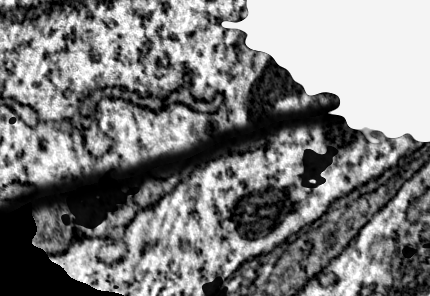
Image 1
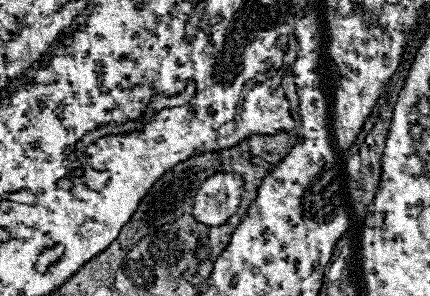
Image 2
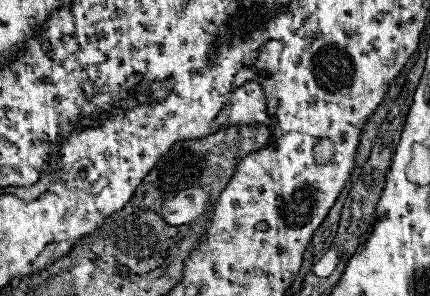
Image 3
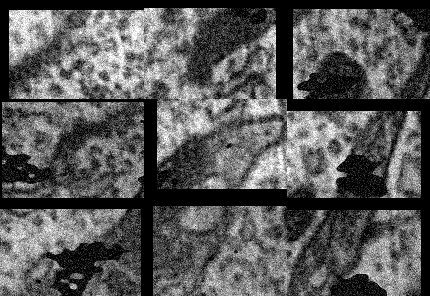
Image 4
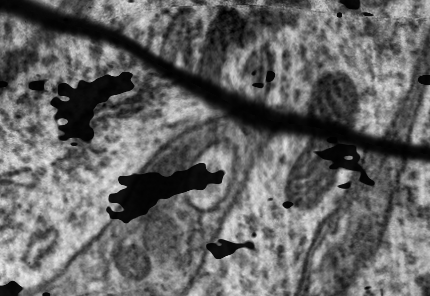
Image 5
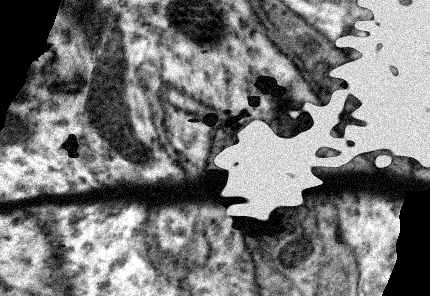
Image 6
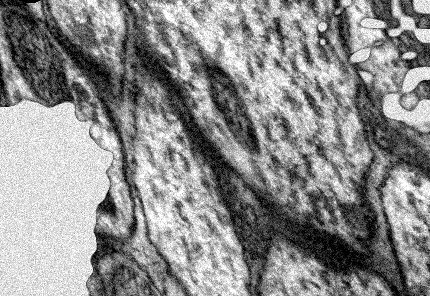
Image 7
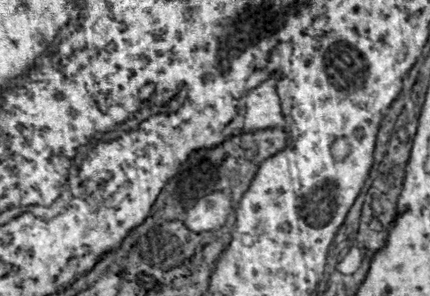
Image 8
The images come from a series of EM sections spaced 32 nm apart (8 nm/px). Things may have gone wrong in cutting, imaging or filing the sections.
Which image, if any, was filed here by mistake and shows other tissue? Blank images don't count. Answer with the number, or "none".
7

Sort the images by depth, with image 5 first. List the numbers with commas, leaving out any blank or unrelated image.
5, 2, 1, 6, 4, 8, 3

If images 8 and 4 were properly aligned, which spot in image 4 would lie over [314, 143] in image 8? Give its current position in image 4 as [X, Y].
[289, 155]

